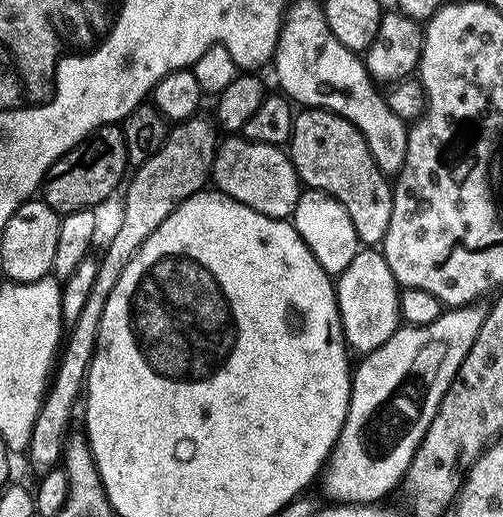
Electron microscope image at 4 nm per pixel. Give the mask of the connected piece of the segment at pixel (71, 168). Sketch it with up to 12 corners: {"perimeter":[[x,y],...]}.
{"perimeter":[[99,127],[44,175],[61,217],[99,208],[125,182],[123,130]]}

